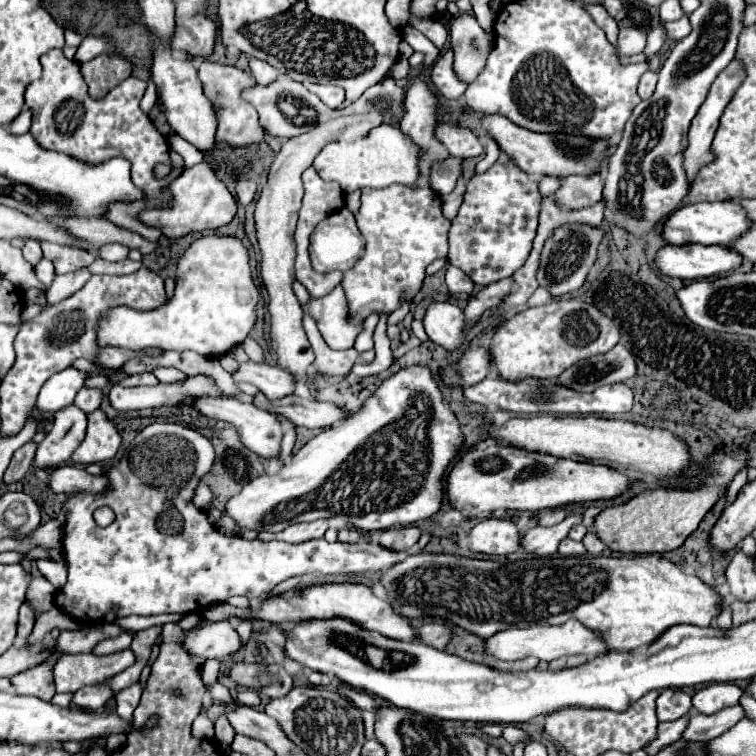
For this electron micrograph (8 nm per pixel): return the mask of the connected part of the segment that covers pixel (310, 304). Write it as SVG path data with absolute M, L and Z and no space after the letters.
M300 282L292 284L298 300L310 316L316 320L318 330L322 332L326 344L334 350L352 348L354 340L363 330L363 325L355 325L348 318L348 302L344 296L342 286L336 286L328 296L322 298L310 298L306 288Z

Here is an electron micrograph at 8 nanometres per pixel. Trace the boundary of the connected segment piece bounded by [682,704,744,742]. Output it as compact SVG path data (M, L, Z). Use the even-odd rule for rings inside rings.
M740 704L724 708L722 712L704 716L704 714L690 714L688 726L682 732L682 738L686 742L710 742L712 738L726 732L730 726L734 726L738 720L744 718L744 708Z

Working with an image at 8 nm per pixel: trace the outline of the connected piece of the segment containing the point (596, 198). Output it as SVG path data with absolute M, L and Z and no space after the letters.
M568 176L560 188L554 192L554 200L562 210L588 208L600 202L602 198L602 176Z

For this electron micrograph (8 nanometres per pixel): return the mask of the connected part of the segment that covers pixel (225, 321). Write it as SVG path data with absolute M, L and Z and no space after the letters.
M204 236L196 242L192 242L192 246L184 252L184 256L178 260L178 274L176 274L176 290L174 290L174 296L164 304L160 306L158 310L150 310L150 312L140 312L140 310L132 310L132 308L112 308L106 312L106 316L100 318L98 322L98 344L100 346L122 346L122 348L132 348L132 350L142 350L142 348L162 348L162 350L194 350L202 356L224 356L232 346L236 344L242 344L244 338L248 336L248 332L252 330L254 322L256 322L256 302L260 298L260 292L252 280L252 272L250 272L250 264L248 264L248 252L246 248L242 246L242 242L238 238L232 238L232 236Z

